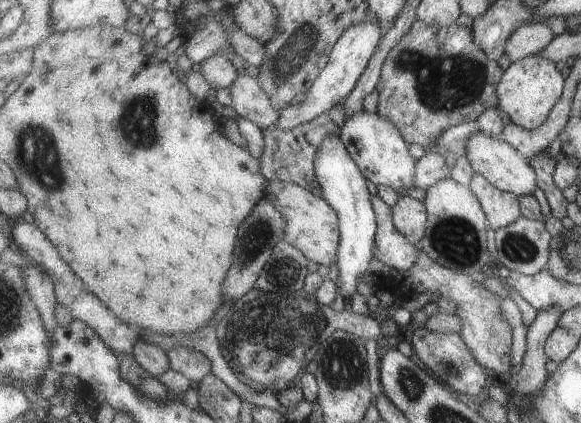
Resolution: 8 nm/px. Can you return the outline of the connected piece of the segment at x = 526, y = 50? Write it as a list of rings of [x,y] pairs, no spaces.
[[[534,20],[519,27],[519,31],[509,41],[507,52],[514,62],[523,61],[527,56],[541,53],[541,49],[551,45],[555,37],[549,25],[540,20]]]

